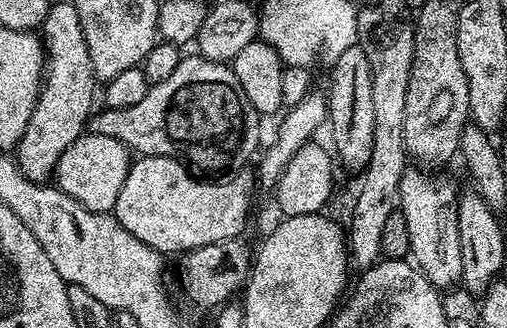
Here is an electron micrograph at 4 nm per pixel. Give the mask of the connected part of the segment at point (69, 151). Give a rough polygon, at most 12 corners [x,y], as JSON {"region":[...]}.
{"region":[[82,133],[59,157],[55,183],[109,213],[127,181],[129,148]]}

